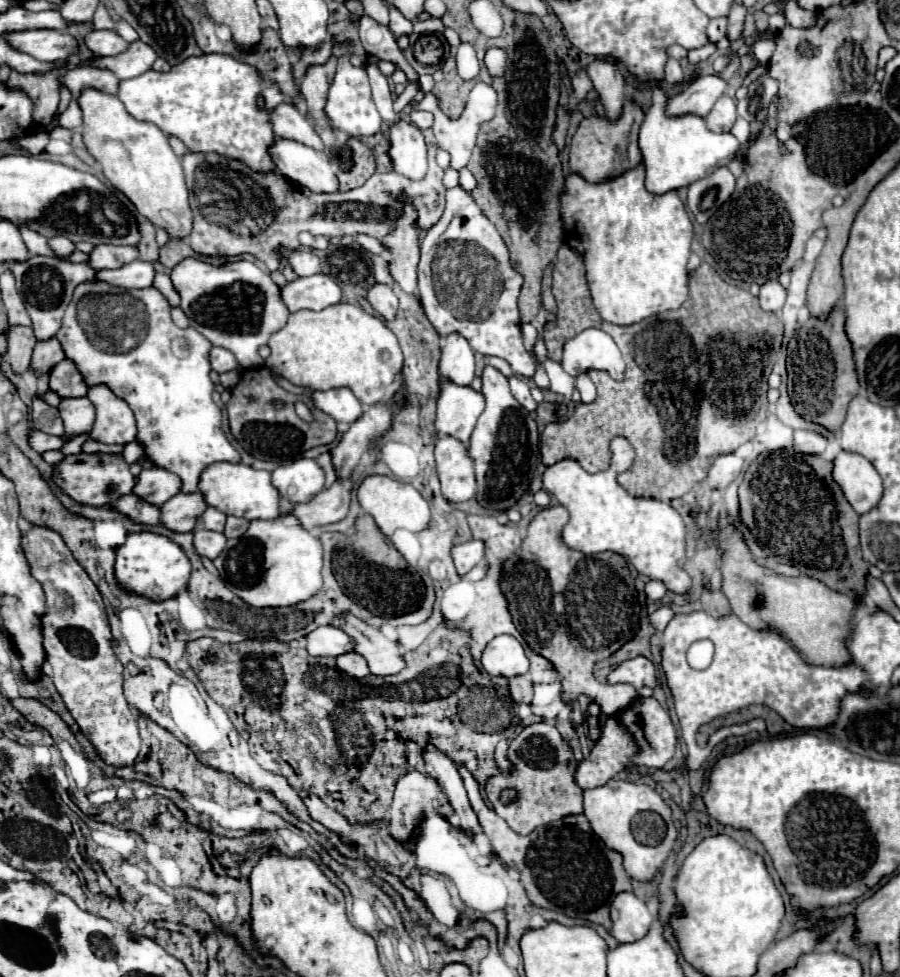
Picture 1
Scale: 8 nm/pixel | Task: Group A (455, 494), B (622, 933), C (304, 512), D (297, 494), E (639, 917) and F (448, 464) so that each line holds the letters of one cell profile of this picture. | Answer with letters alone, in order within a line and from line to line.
A F
B E
C
D

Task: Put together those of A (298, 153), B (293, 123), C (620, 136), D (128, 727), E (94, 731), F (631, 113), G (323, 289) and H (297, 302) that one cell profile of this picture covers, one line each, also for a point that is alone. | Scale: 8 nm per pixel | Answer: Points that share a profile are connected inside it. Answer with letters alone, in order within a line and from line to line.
A
B
C F
D E
G H

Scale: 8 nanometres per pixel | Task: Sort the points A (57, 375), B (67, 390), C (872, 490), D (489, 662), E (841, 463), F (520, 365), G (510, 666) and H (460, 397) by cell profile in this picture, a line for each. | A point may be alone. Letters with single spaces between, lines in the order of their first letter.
A B
C E
D G
F
H

